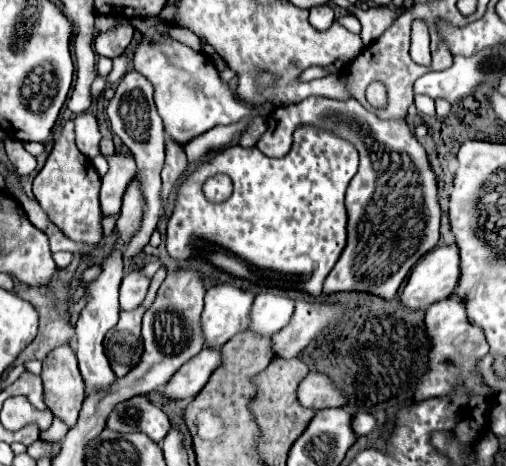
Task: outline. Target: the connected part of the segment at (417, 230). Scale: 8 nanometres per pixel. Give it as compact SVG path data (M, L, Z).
M310 96L302 100L300 104L290 106L278 106L268 116L268 130L260 136L256 142L256 148L270 156L270 158L282 158L288 148L292 146L292 132L298 126L314 126L318 130L332 132L334 136L340 136L348 140L360 154L360 166L356 176L352 178L348 190L346 190L346 210L348 210L348 242L344 252L340 254L340 260L328 274L324 282L324 294L332 292L370 292L376 296L382 296L384 300L392 300L402 286L408 272L414 268L414 264L430 252L438 240L440 240L440 216L442 210L438 206L438 190L436 190L436 176L430 170L430 164L426 160L426 152L422 144L414 138L412 130L408 128L406 120L380 120L376 114L368 112L360 102L354 98L348 100L330 100L322 96Z

